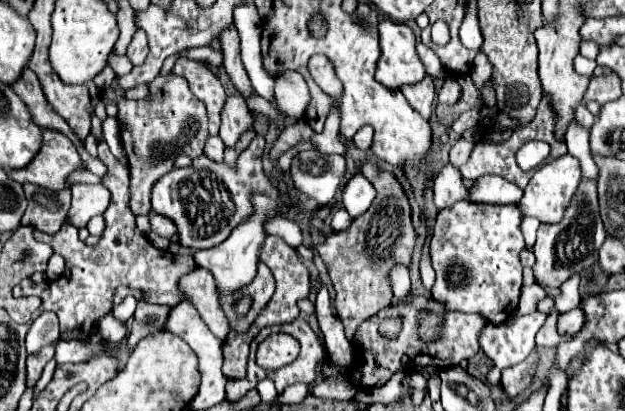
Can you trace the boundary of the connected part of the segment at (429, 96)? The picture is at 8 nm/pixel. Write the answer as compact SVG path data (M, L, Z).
M426 75L426 79L414 87L402 87L404 97L408 99L408 103L424 117L430 119L432 115L432 105L434 105L434 97L436 97L436 89L432 79Z

